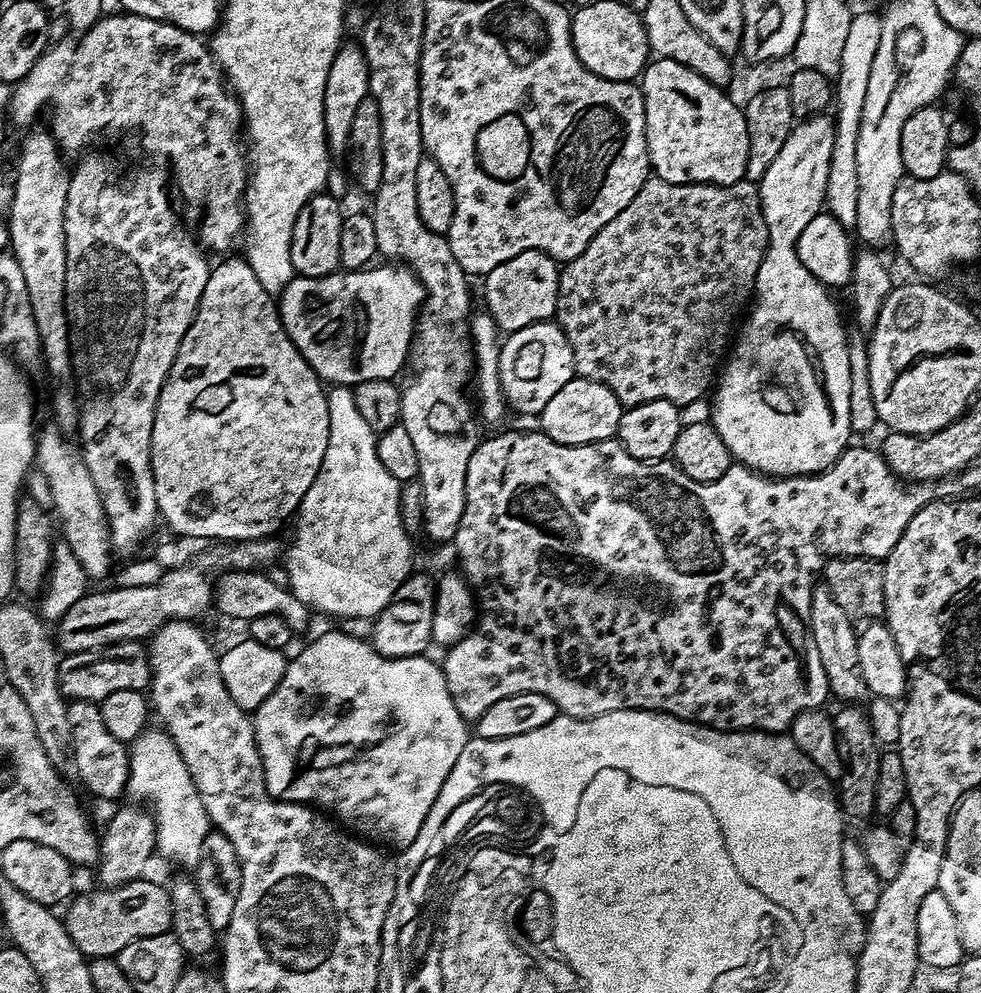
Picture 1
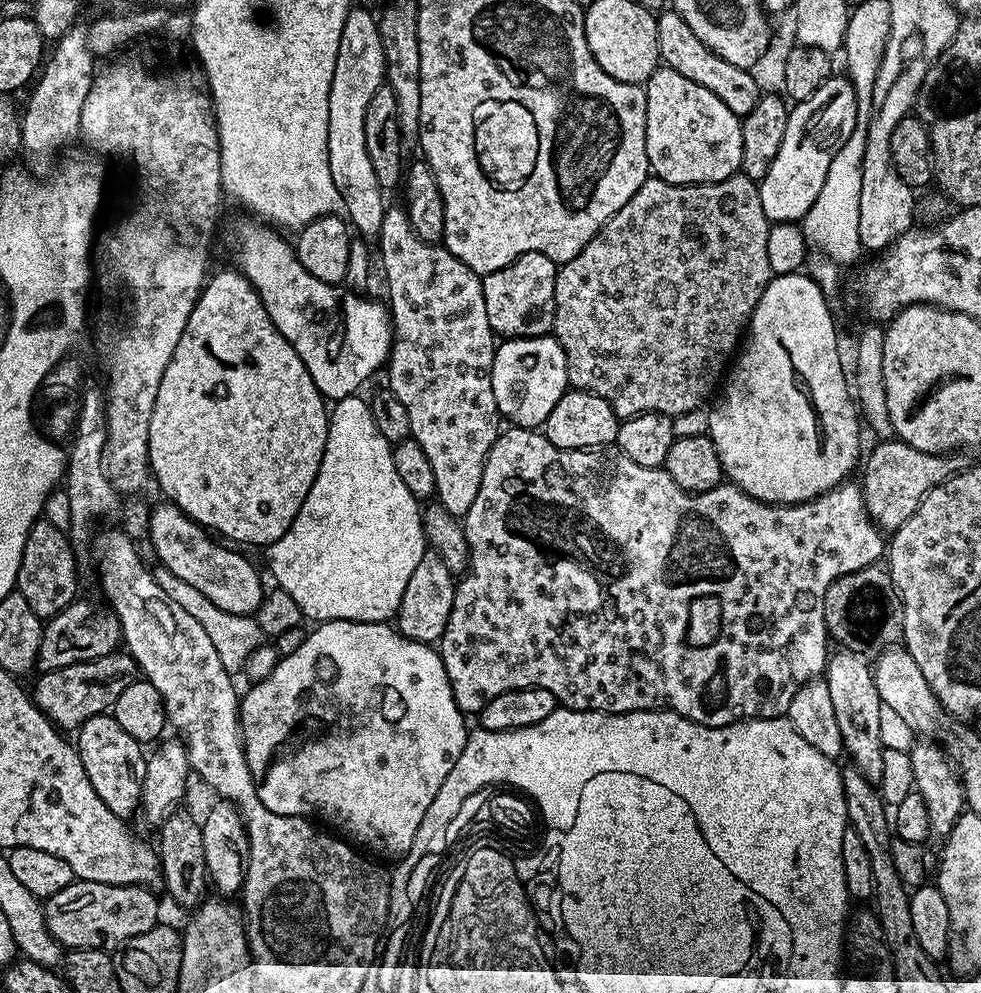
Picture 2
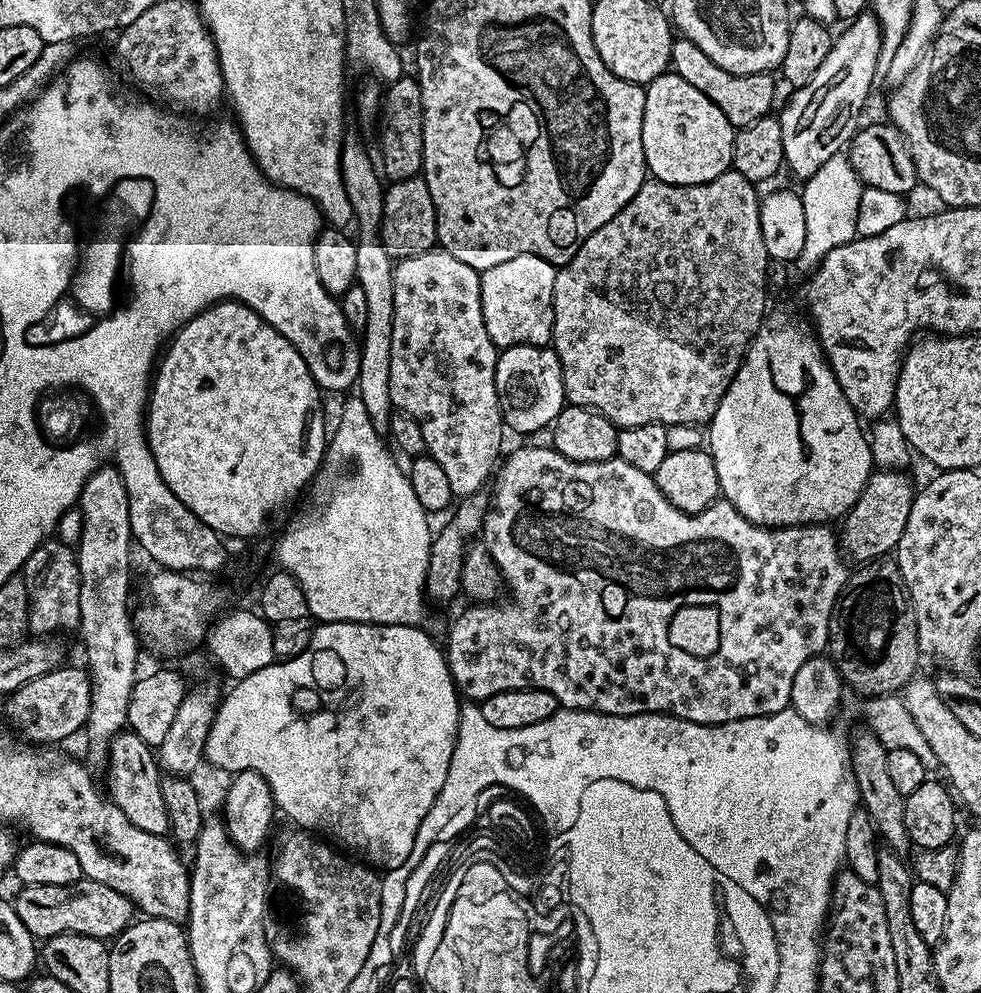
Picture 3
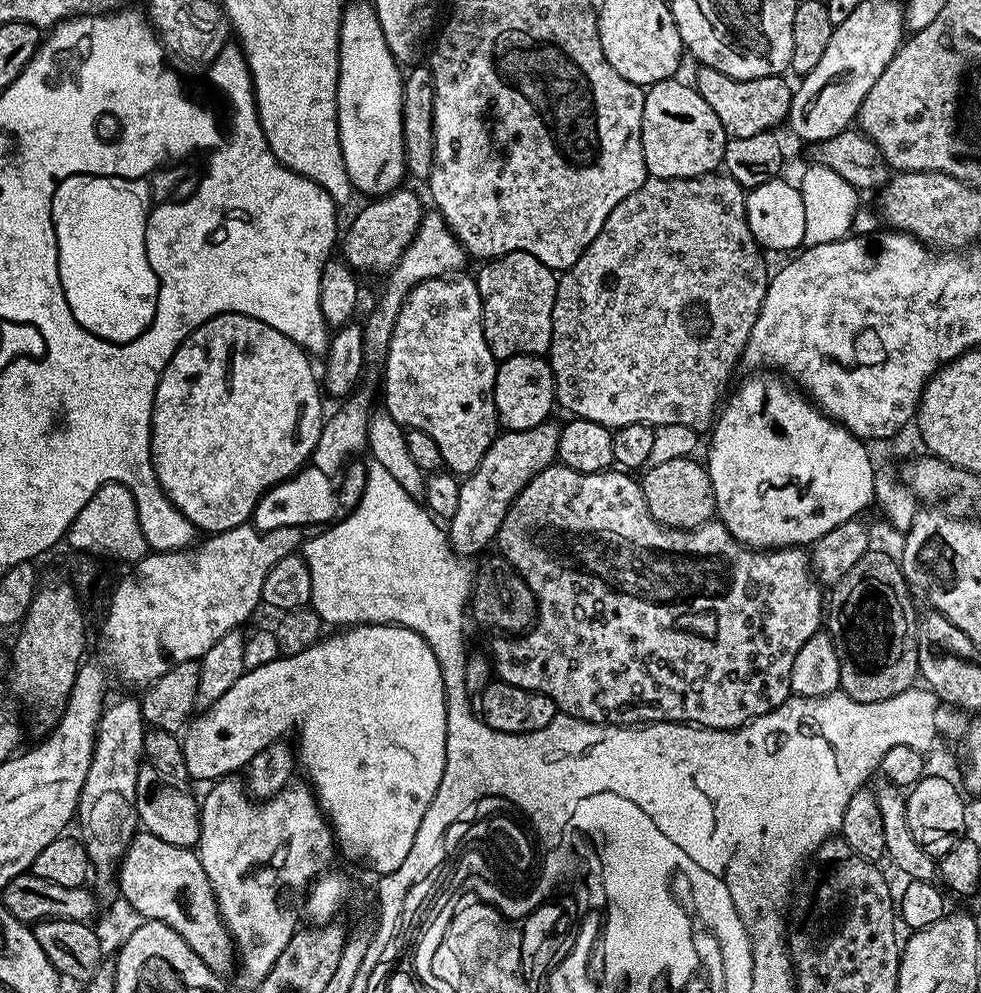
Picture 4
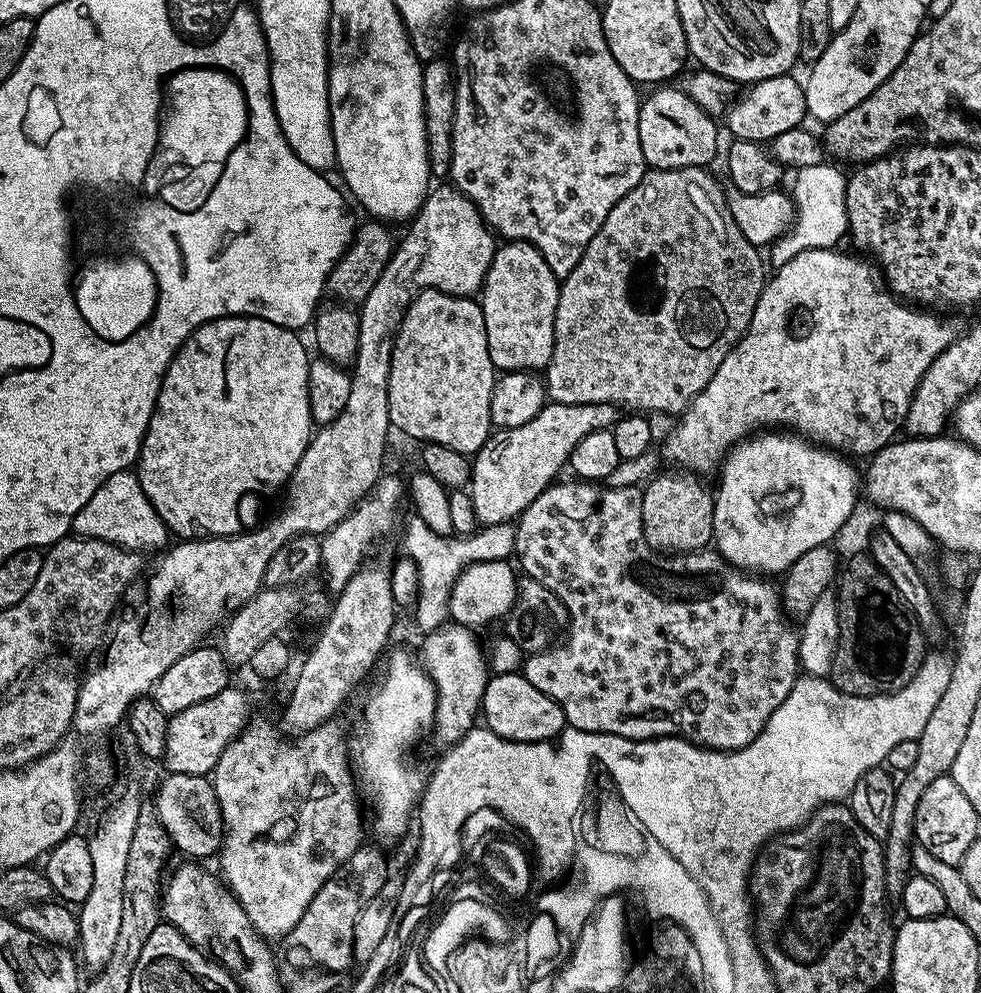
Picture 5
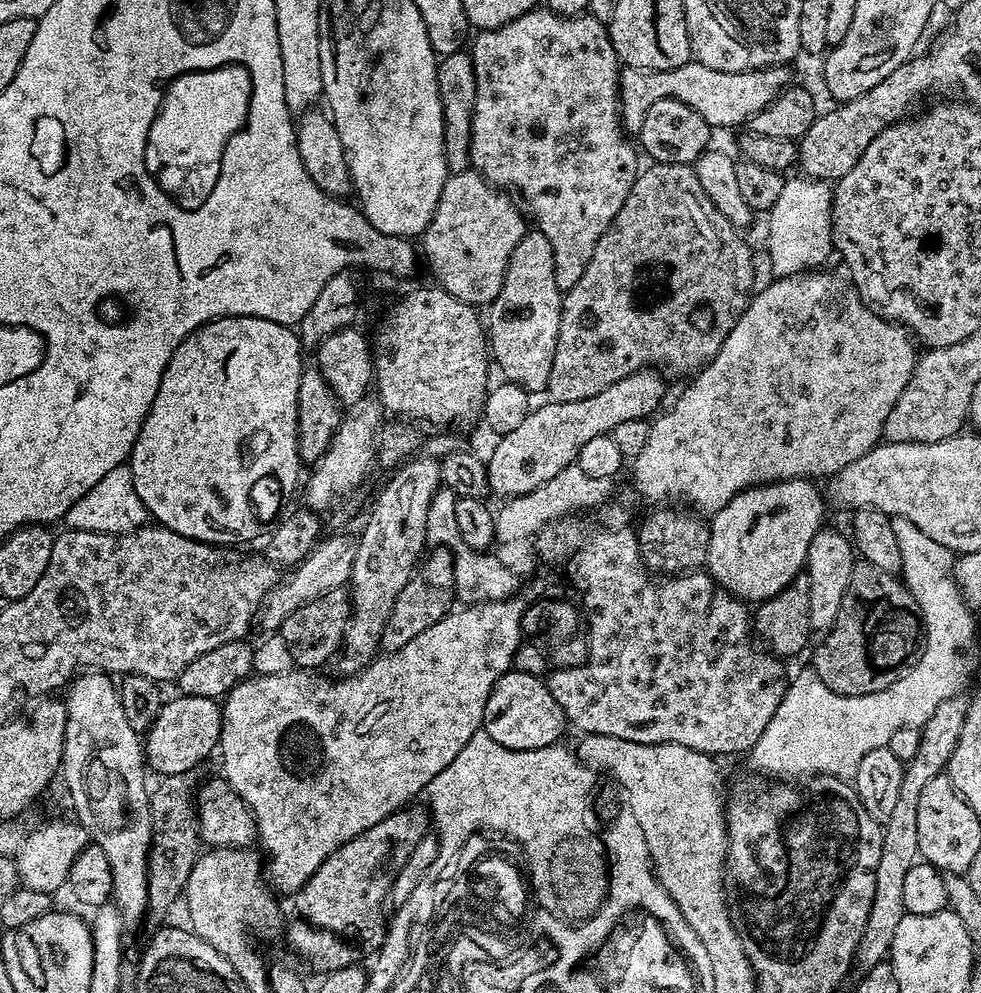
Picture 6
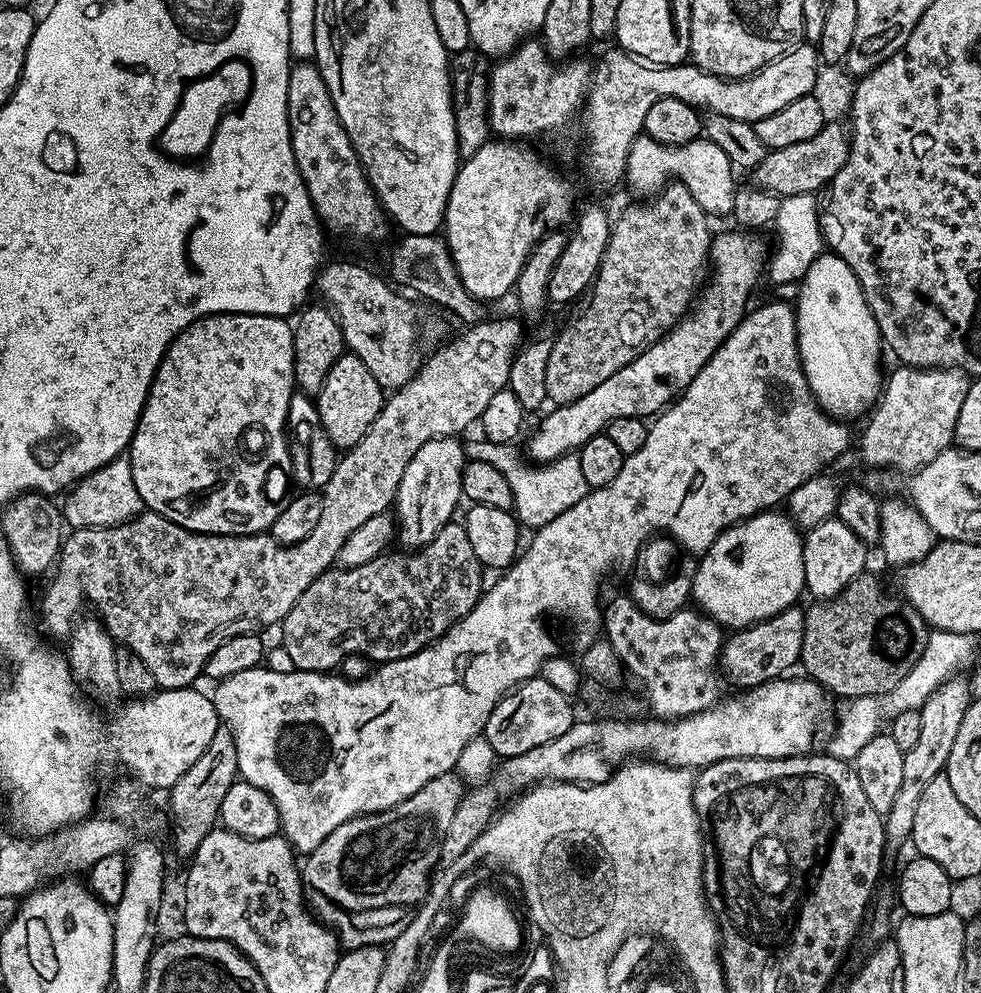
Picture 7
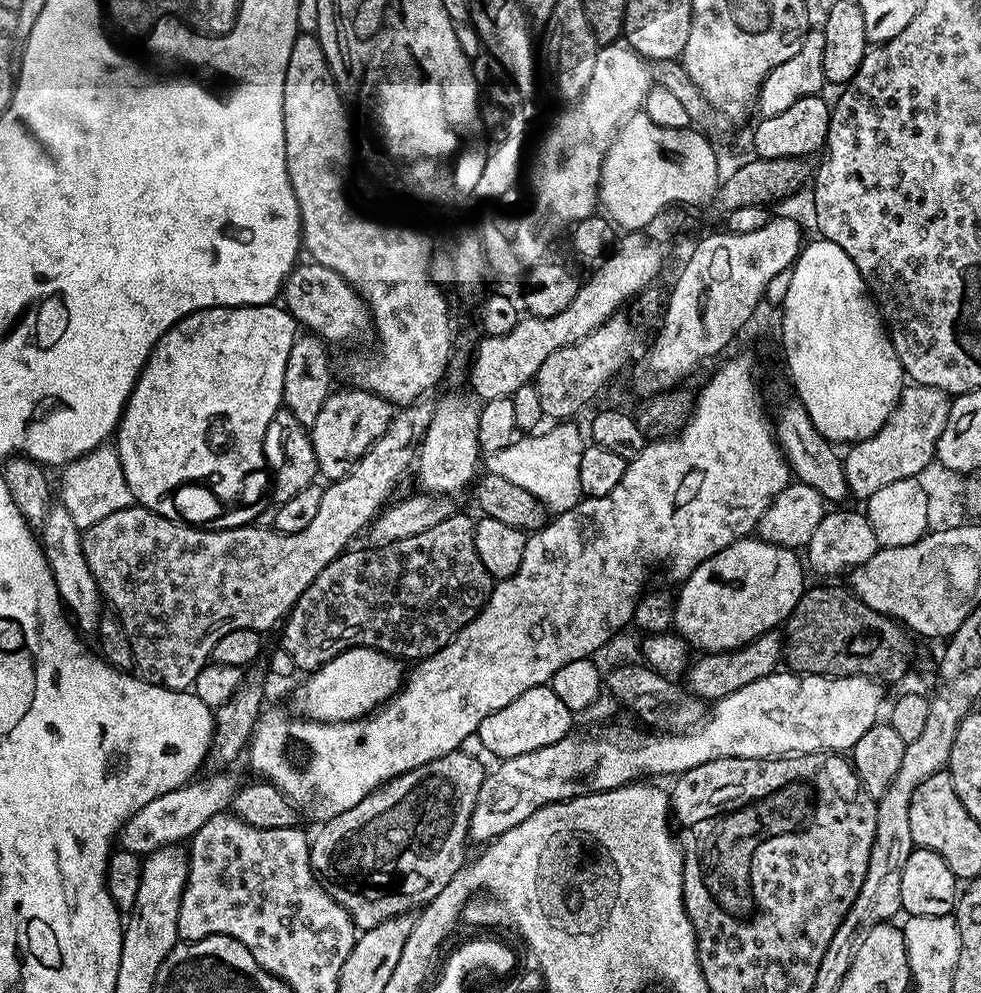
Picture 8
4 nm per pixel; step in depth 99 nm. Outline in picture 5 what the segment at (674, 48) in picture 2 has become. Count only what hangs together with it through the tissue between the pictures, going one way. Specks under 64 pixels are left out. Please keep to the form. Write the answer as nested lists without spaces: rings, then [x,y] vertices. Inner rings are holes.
[[[785,74],[783,76],[758,80],[749,87],[752,89],[745,96],[737,95],[726,109],[728,128],[733,132],[731,135],[738,140],[752,140],[756,144],[764,144],[774,138],[778,138],[778,134],[784,133],[785,130],[794,130],[801,127],[808,116],[808,107],[806,106],[804,85],[799,79],[796,81],[794,77],[795,75]]]

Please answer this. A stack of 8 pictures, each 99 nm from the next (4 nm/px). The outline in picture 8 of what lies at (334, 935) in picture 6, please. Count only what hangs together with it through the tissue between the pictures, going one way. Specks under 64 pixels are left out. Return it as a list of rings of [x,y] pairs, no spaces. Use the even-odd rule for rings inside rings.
[[[463,750],[451,752],[442,758],[434,758],[434,762],[426,762],[426,766],[418,766],[398,778],[389,780],[381,788],[375,788],[370,794],[366,794],[366,798],[362,798],[356,806],[342,810],[342,814],[323,821],[319,825],[320,833],[317,836],[313,835],[310,840],[312,873],[316,875],[316,879],[320,881],[326,894],[330,894],[330,898],[334,902],[341,904],[351,914],[357,929],[373,928],[390,918],[411,913],[413,910],[429,904],[442,890],[442,886],[446,886],[446,882],[450,882],[450,878],[454,878],[454,874],[458,874],[465,867],[464,847],[469,847],[470,844],[468,839],[470,814],[474,814],[474,802],[478,798],[478,790],[482,790],[482,782],[486,775],[486,768],[480,765],[480,759],[479,755]]]

